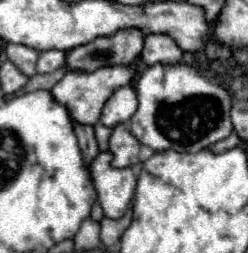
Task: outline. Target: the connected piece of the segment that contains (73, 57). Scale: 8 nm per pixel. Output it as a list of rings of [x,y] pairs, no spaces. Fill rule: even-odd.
[[[126,28],[112,36],[100,36],[68,52],[66,66],[70,70],[92,72],[114,64],[132,64],[144,48],[144,34],[138,28]]]

